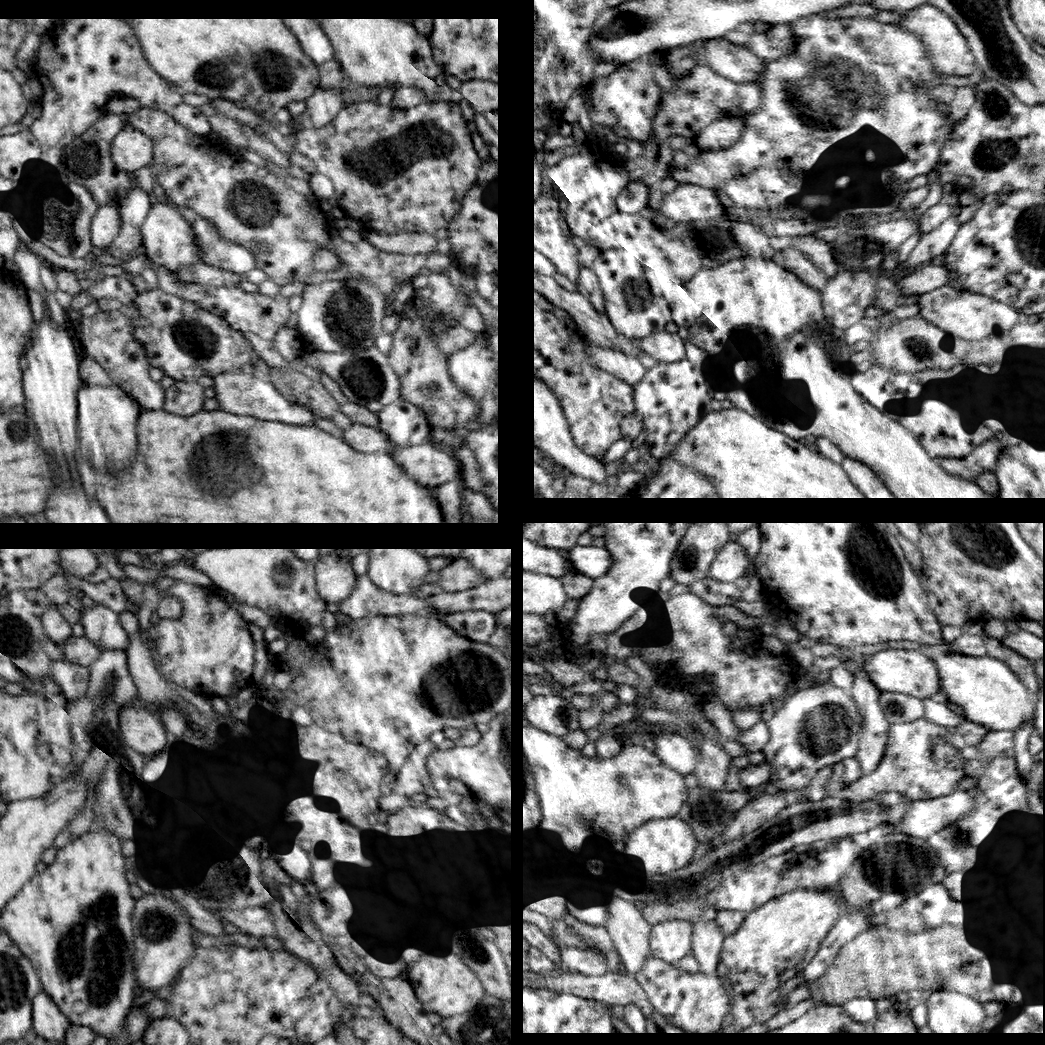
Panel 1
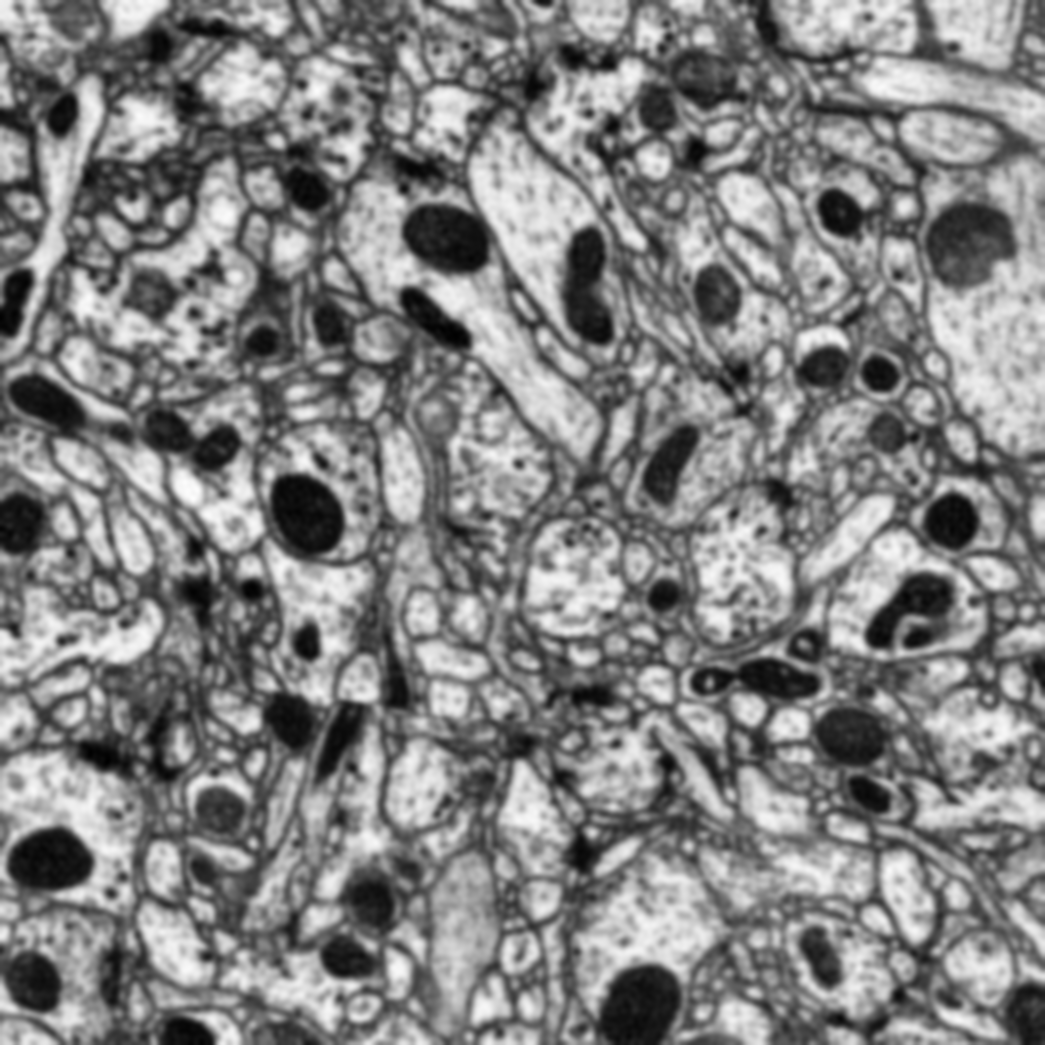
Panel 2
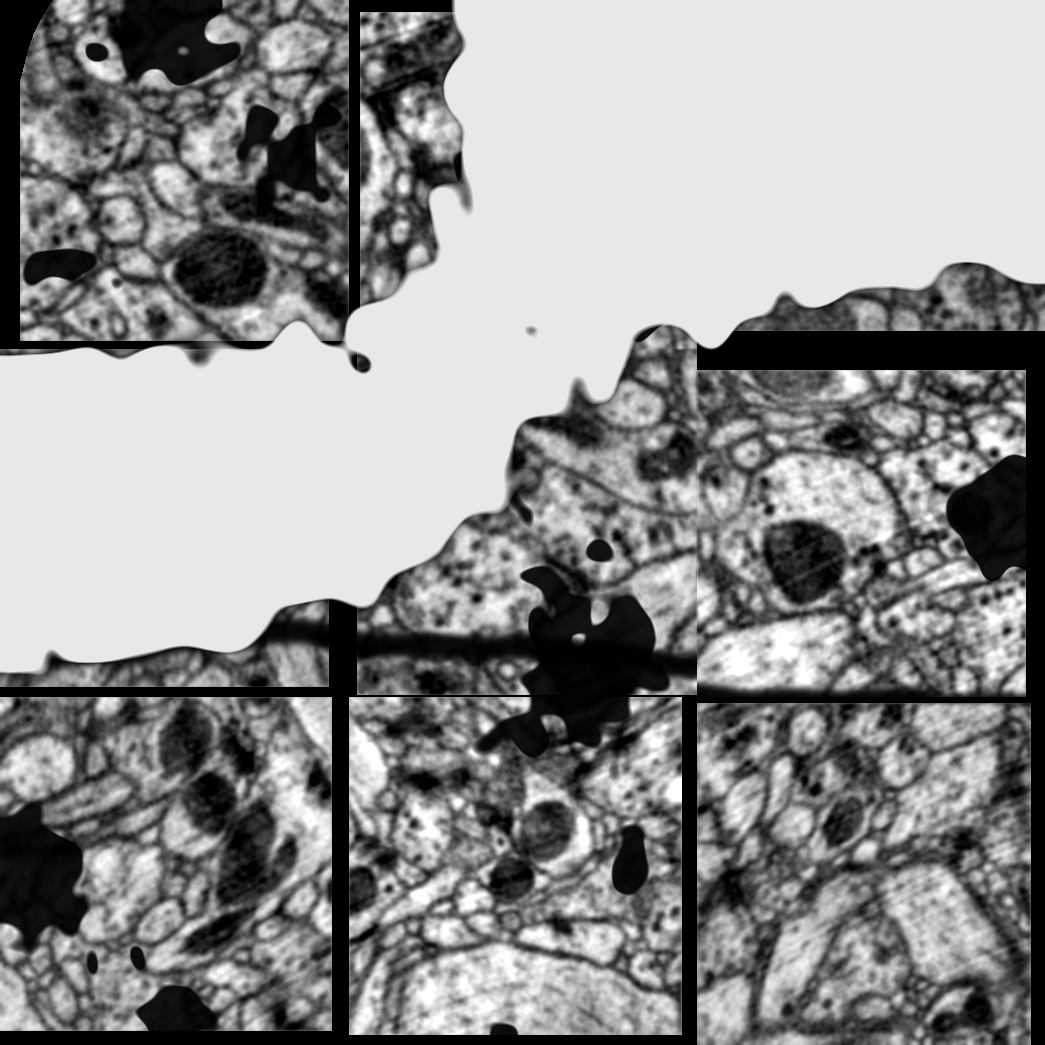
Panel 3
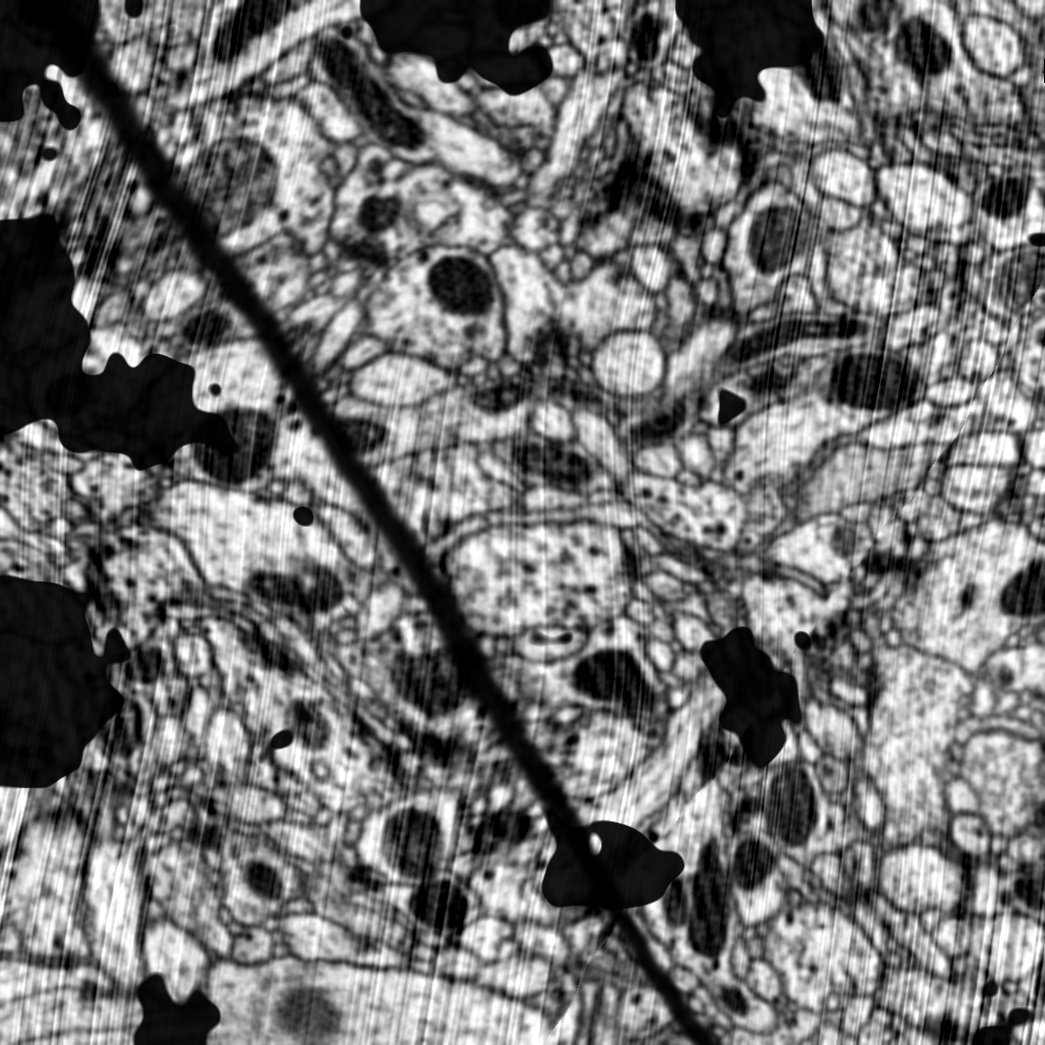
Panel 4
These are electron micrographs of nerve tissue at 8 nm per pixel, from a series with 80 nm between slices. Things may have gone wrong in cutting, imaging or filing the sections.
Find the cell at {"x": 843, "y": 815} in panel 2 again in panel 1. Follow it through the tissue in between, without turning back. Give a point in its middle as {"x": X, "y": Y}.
{"x": 294, "y": 859}

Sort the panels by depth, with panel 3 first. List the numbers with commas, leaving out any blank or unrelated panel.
3, 4, 1, 2

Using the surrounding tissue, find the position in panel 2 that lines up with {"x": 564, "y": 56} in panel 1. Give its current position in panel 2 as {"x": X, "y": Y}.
{"x": 92, "y": 69}

